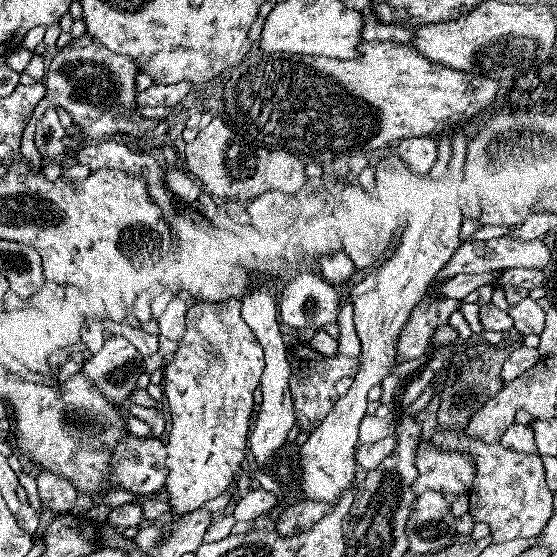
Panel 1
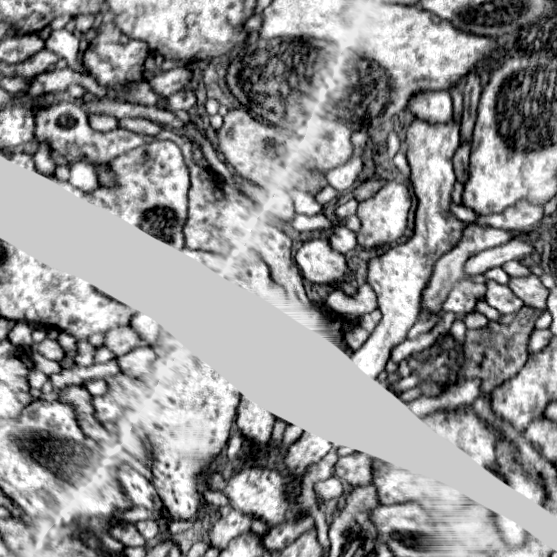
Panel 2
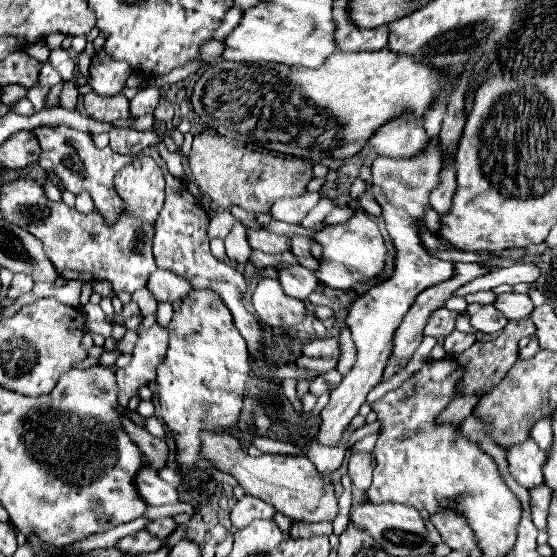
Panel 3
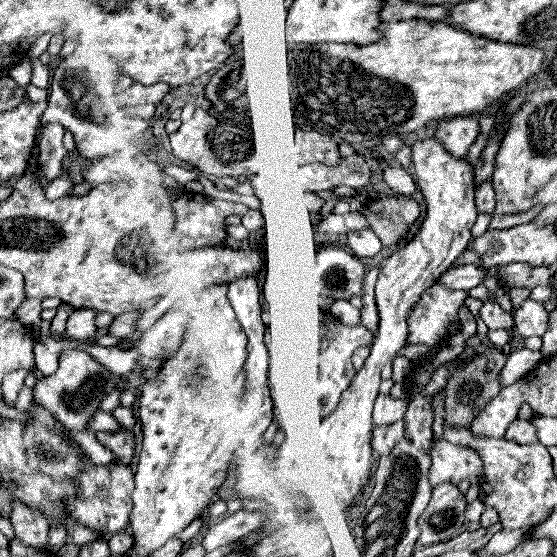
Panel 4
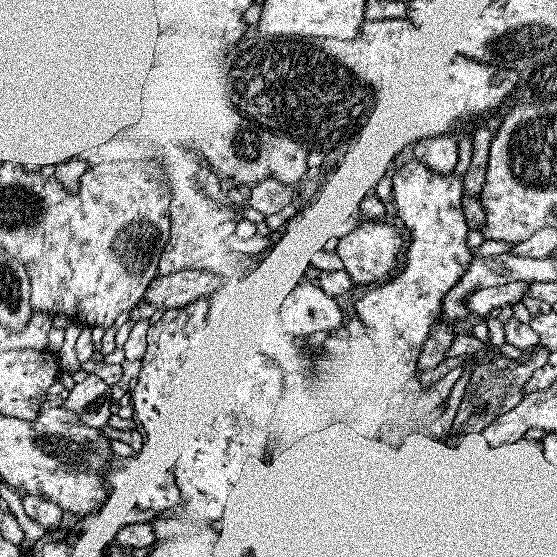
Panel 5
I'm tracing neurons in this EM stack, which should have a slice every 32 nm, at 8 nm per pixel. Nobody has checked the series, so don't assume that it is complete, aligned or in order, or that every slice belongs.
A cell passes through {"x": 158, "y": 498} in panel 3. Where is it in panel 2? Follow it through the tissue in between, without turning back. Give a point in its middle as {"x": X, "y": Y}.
{"x": 139, "y": 490}

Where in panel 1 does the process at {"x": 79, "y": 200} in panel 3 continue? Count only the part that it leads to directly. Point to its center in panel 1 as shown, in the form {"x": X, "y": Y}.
{"x": 82, "y": 173}

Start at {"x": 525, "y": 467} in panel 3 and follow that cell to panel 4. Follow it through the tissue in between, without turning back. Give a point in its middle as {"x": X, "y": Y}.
{"x": 522, "y": 432}

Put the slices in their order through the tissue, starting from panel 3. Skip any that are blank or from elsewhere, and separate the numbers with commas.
3, 2, 5, 1, 4

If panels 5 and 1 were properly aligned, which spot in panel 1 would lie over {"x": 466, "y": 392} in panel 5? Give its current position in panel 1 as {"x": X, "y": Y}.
{"x": 448, "y": 379}

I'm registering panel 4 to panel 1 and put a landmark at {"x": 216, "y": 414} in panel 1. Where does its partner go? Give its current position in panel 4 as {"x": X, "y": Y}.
{"x": 194, "y": 437}

